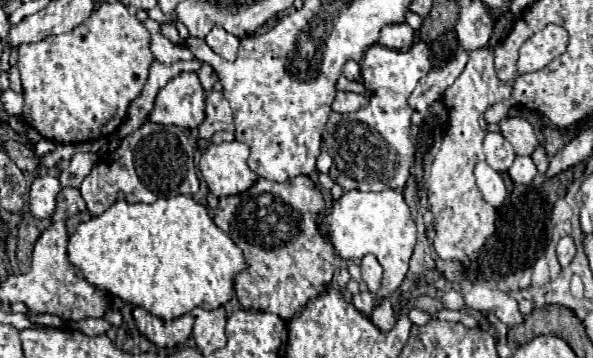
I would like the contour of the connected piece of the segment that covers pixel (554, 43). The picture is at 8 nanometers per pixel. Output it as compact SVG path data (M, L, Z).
M546 25L542 31L534 33L520 49L518 73L532 73L544 69L554 57L564 53L568 45L568 33L560 25Z

